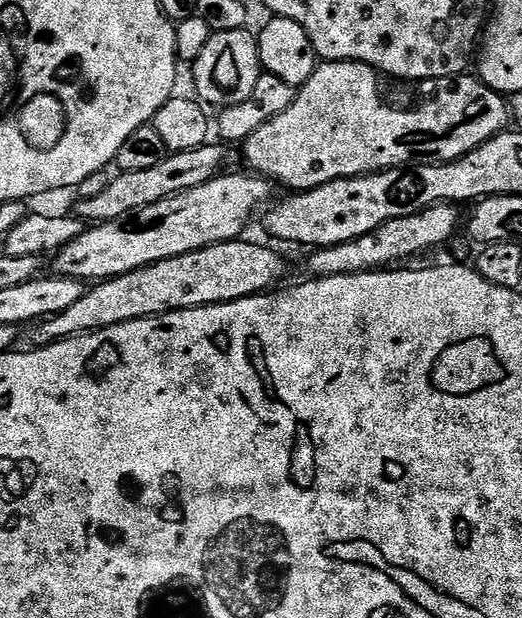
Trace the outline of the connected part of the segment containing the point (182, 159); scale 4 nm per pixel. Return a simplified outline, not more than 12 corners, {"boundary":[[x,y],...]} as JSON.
{"boundary":[[227,148],[170,154],[75,202],[83,224],[123,219],[223,174]]}

